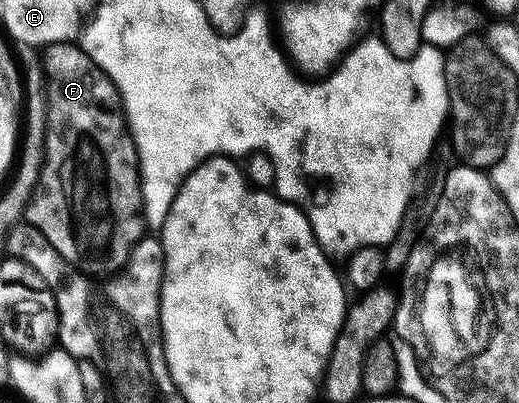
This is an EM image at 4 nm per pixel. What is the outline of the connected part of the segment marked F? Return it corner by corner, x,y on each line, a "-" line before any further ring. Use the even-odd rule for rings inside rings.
73,42
48,45
43,52
43,71
45,73
45,97
49,103
49,117
45,127
45,161
41,167
39,182
25,208
24,219
31,226
35,226
35,230
39,230
39,234
43,234
43,238
47,238
47,242
51,242
51,246
55,246
61,259
69,263
74,269
85,274
94,274
93,272
116,274
129,263
129,256
147,232
145,211
141,201
141,167
137,161
137,147
133,141
133,135
129,133
129,124
125,120
125,110
121,107
121,95
117,92
117,88
111,82
109,75
103,70
99,70
99,66
95,66
91,57

